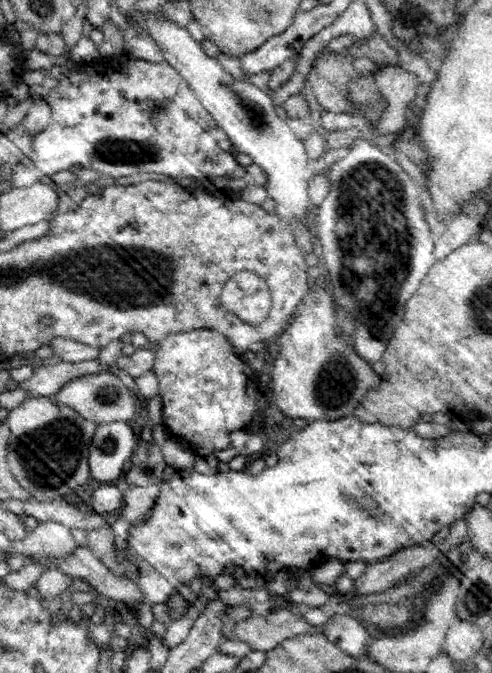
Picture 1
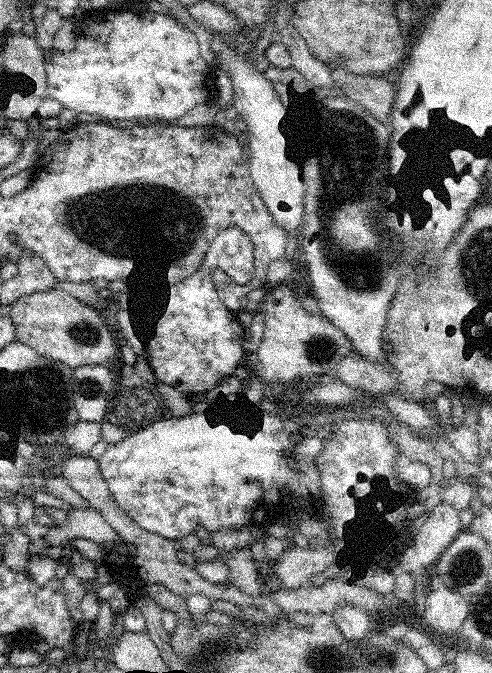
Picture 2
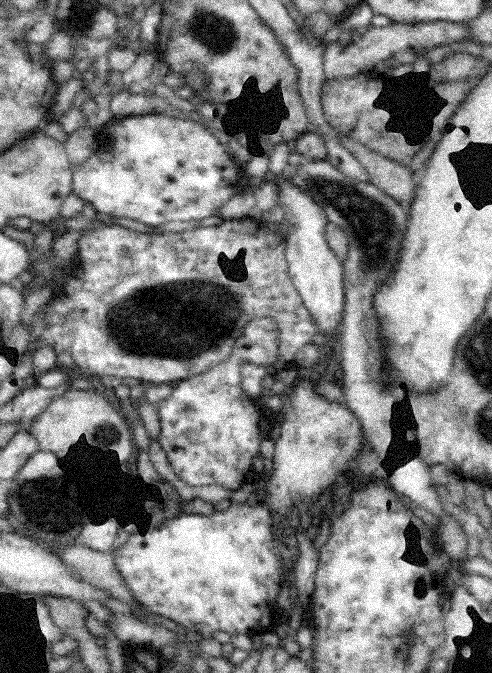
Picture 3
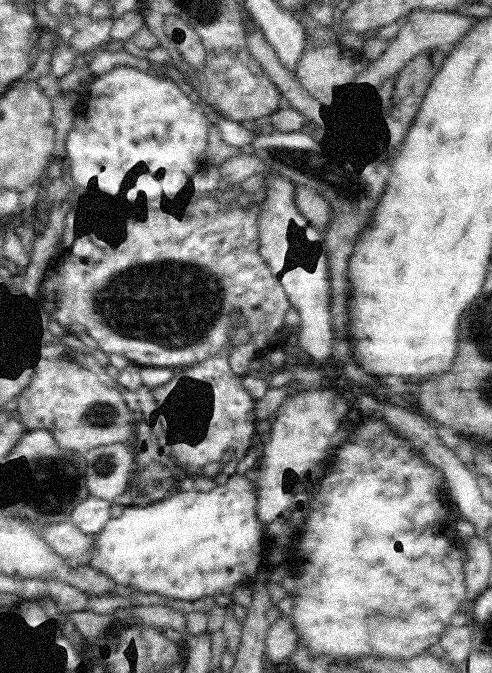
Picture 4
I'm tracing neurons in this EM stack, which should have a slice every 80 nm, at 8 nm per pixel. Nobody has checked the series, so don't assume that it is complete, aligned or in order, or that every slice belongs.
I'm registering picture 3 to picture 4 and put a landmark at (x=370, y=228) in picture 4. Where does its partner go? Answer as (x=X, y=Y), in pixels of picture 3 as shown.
(x=386, y=264)

